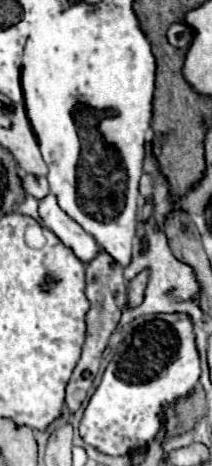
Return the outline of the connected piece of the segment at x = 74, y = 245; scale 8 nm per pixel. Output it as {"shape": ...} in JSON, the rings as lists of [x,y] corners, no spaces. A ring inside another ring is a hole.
{"shape":[[[54,194],[38,200],[38,214],[42,224],[50,228],[82,262],[88,262],[88,258],[94,258],[100,252],[96,240],[90,234],[84,234],[84,230],[80,230],[80,226],[60,210]]]}

